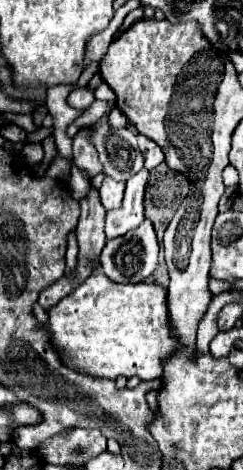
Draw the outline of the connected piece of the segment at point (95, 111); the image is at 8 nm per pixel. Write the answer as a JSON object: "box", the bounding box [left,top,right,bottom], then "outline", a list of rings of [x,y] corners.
{"box":[76,100,110,124],"outline":[[[96,100],[90,108],[86,108],[86,112],[76,120],[78,124],[88,124],[88,122],[92,122],[92,120],[100,120],[104,114],[108,114],[110,112],[110,104],[108,102],[100,102],[100,100]]]}

